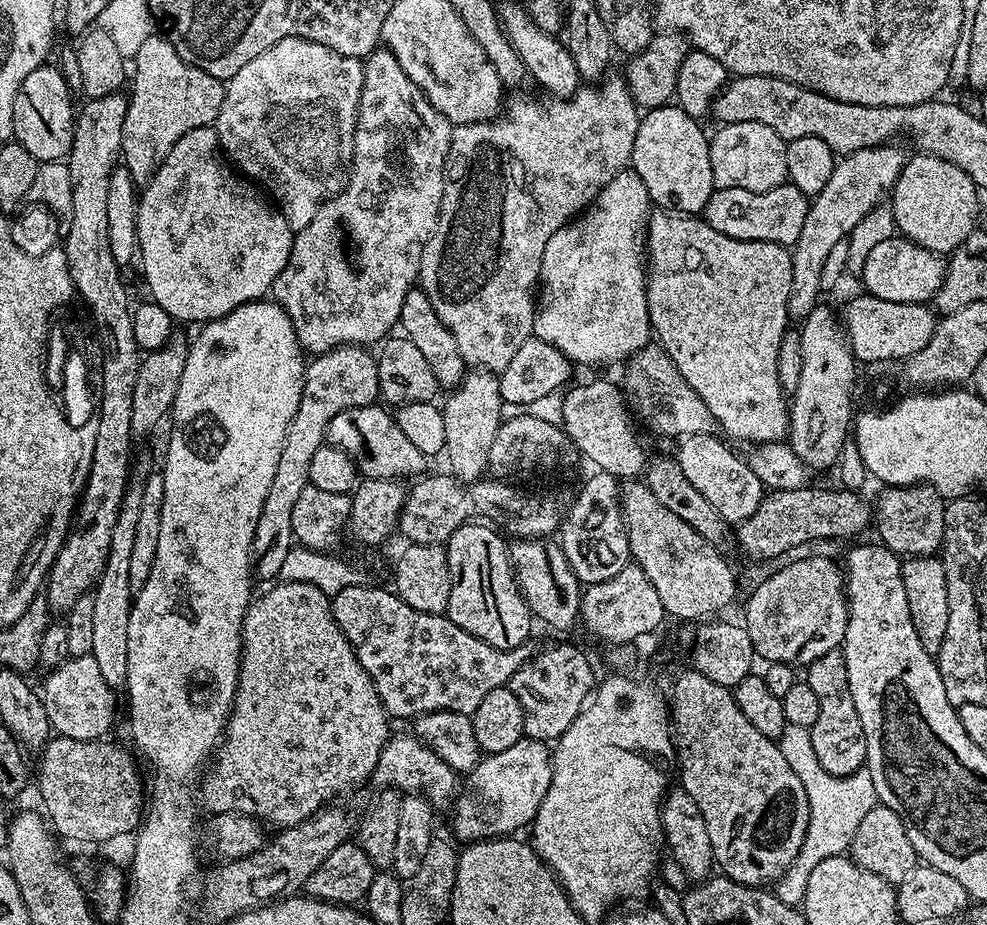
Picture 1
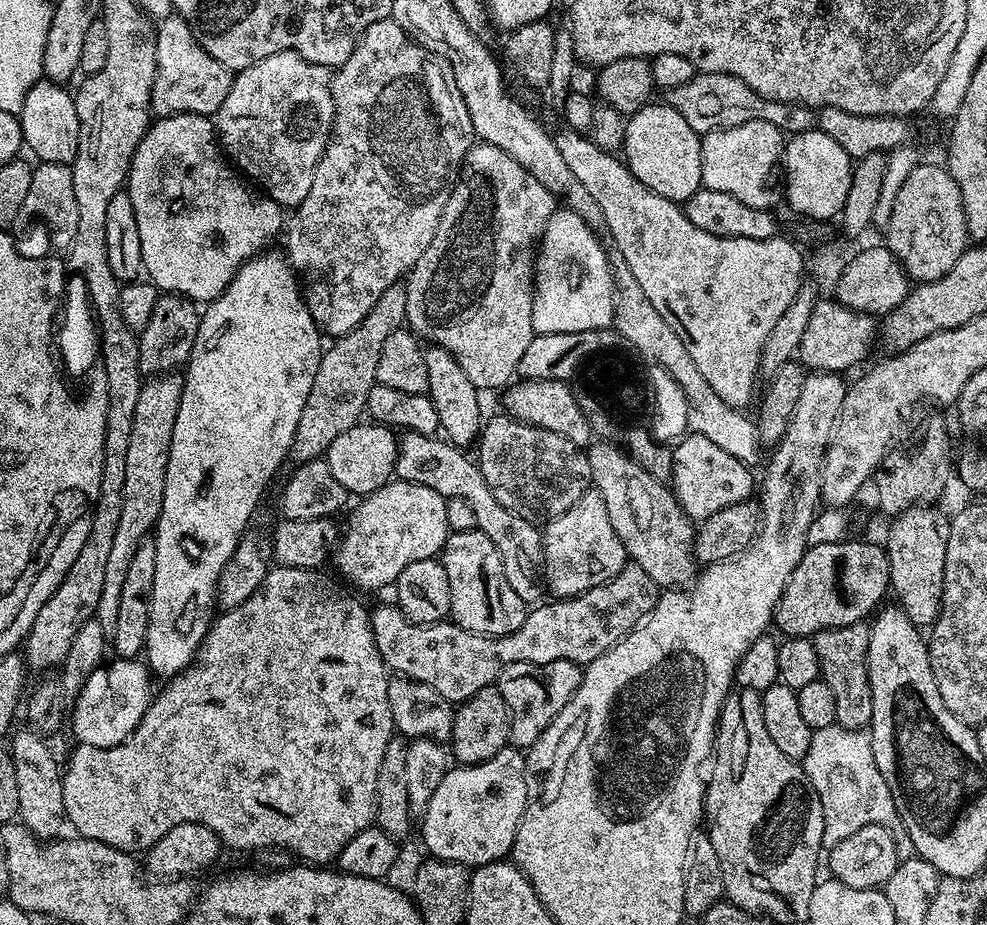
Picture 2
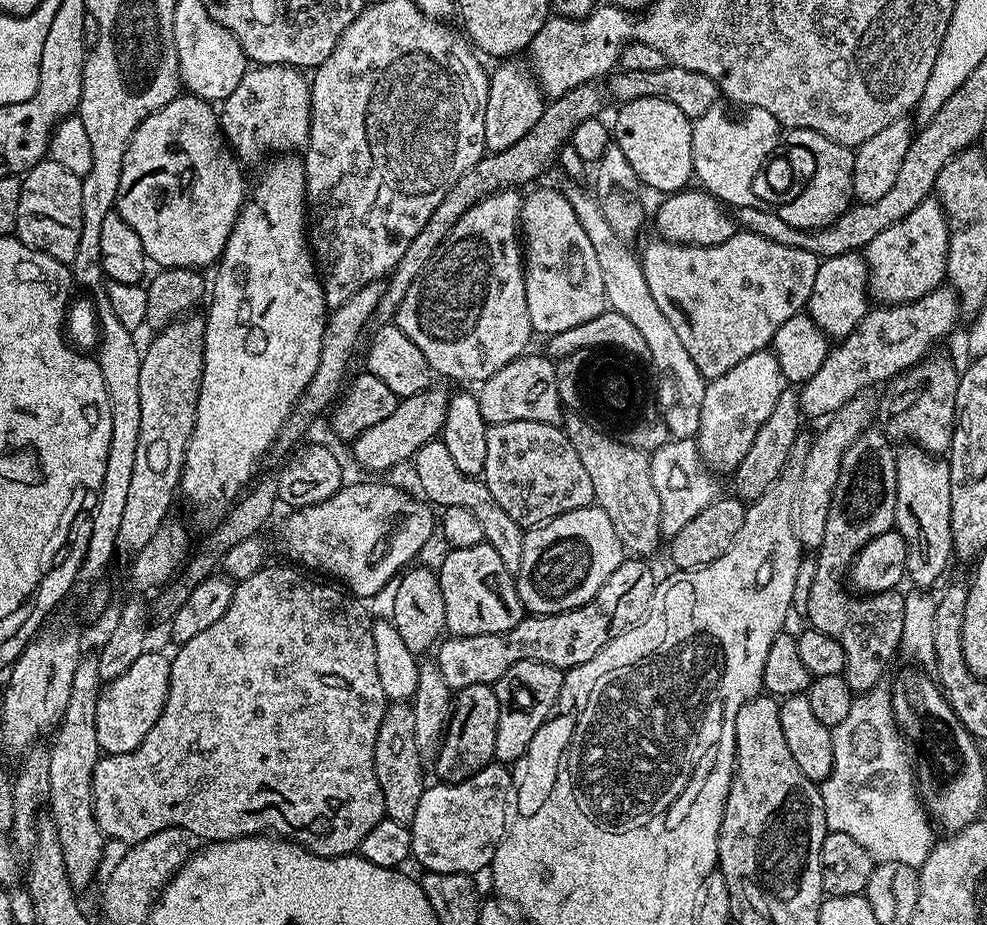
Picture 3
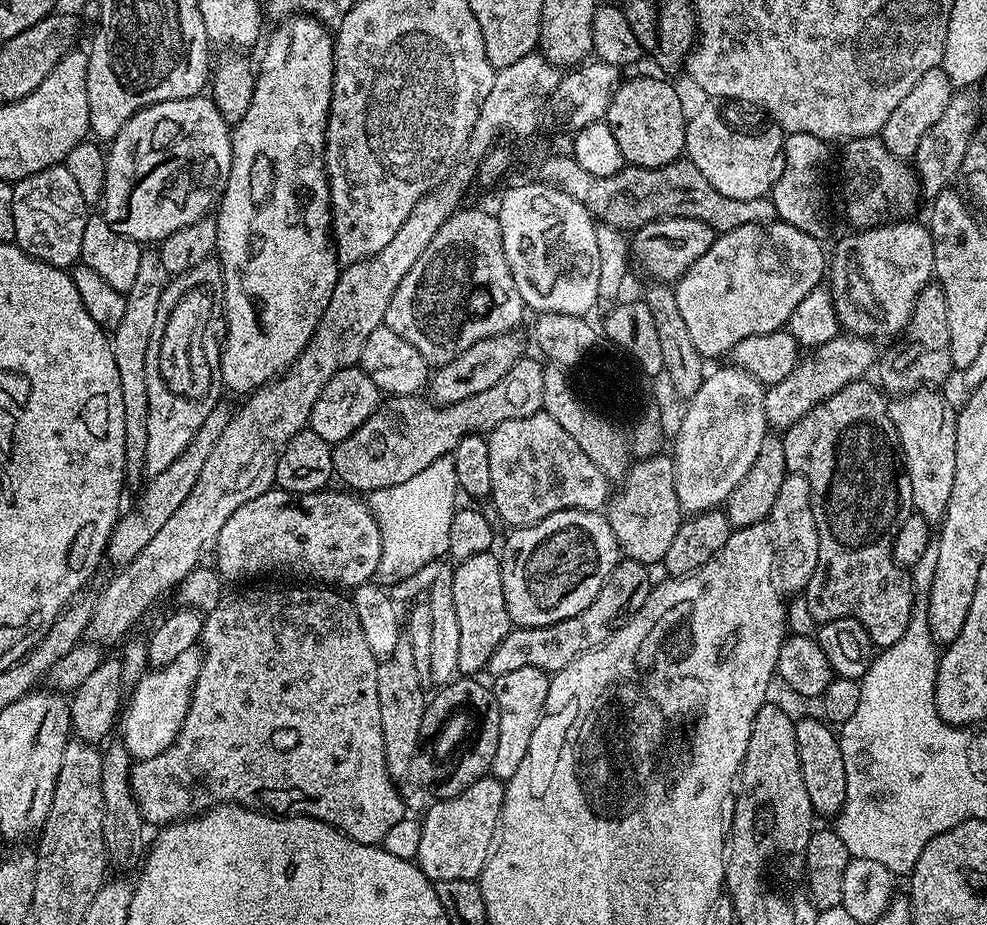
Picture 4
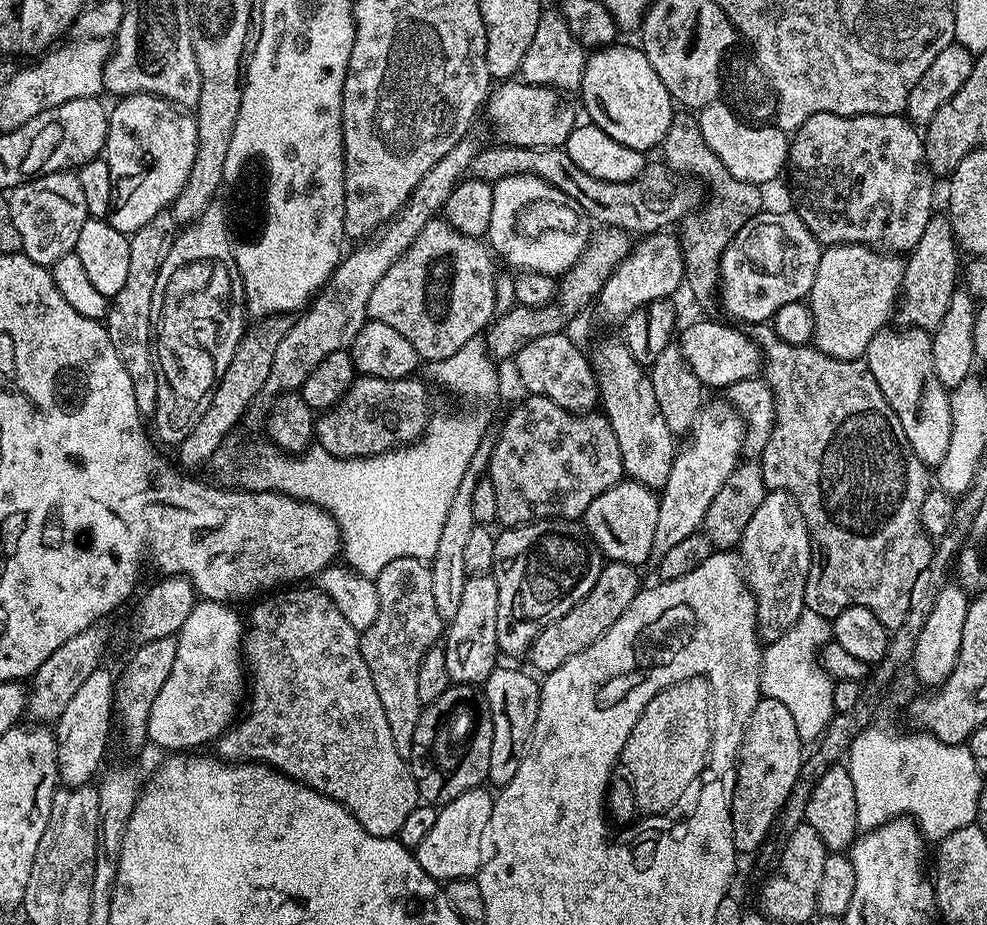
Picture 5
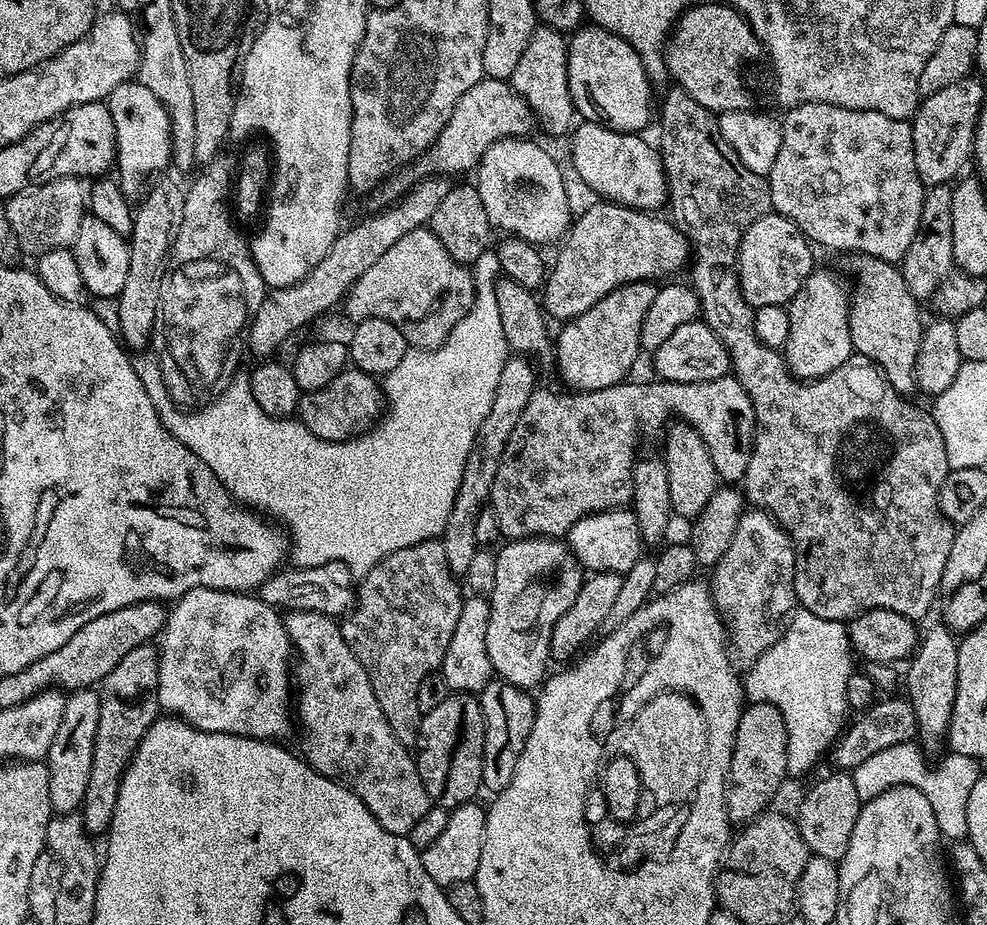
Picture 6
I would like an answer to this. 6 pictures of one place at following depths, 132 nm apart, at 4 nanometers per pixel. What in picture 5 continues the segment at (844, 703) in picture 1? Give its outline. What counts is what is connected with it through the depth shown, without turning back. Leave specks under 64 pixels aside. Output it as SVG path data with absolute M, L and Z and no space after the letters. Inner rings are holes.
M768 322L751 325L750 335L752 341L760 348L762 378L770 386L776 403L774 430L770 430L770 438L758 457L764 487L768 490L788 492L793 496L798 502L798 510L802 510L802 518L806 518L806 530L810 534L812 561L810 562L810 574L806 578L805 609L814 614L834 618L842 610L857 604L869 608L889 630L902 626L907 611L910 610L910 596L914 582L917 581L918 574L925 570L927 564L931 562L934 545L928 533L920 526L922 502L930 490L929 465L924 464L914 454L914 450L902 430L902 422L898 422L898 414L894 414L890 402L886 402L882 390L878 390L878 382L874 382L874 374L870 374L867 363L863 359L839 360L822 354L815 346L782 342L782 338L778 338L778 334Z

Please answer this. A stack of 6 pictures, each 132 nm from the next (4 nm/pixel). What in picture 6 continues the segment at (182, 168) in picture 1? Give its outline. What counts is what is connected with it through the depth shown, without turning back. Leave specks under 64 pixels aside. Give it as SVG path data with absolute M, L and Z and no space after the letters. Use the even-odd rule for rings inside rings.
M135 79L125 80L124 83L114 86L112 93L106 97L106 103L114 122L117 145L128 144L128 152L120 150L116 154L114 168L115 171L120 171L118 183L125 196L136 198L149 187L153 178L163 173L160 171L164 167L169 167L172 159L170 118L162 102L158 102L158 98L154 98L154 94L150 94L150 90L146 90L146 86L142 86Z

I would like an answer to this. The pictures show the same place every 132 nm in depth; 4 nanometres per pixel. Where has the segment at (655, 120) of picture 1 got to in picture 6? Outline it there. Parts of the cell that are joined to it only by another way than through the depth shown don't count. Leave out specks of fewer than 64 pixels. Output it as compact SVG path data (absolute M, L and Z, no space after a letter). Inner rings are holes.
M591 22L571 33L568 40L568 85L570 86L570 98L573 109L580 112L585 121L590 124L600 124L603 128L609 128L615 132L643 133L648 119L654 116L654 100L652 104L653 81L649 80L642 58L618 34L614 34L605 28L599 28Z

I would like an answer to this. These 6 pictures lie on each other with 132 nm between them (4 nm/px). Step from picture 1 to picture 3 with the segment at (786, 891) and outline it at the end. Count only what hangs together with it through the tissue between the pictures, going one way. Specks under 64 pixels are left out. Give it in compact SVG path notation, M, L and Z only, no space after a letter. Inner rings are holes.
M877 686L870 692L857 695L850 706L850 714L842 723L832 729L834 758L828 777L819 785L822 794L822 806L826 810L826 822L829 832L850 834L854 842L861 844L872 855L873 861L902 862L919 870L932 853L933 821L924 811L918 795L918 781L914 771L913 757L908 757L906 741L896 726L892 713L892 693L887 687Z

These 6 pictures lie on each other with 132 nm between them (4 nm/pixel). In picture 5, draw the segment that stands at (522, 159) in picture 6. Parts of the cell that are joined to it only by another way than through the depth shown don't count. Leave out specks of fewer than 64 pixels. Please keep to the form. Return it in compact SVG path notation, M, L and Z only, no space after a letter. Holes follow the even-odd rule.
M518 174L492 184L492 201L494 207L490 210L490 226L486 240L499 259L501 256L510 267L520 272L537 272L553 278L560 278L571 272L574 262L580 260L590 239L590 221L578 206L578 202L574 202L574 198L566 198L562 190L550 186L542 178Z

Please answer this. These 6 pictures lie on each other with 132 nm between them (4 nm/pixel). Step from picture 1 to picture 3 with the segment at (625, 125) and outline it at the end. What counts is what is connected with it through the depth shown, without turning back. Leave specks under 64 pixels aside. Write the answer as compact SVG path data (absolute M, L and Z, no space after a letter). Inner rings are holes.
M501 190L492 193L491 196L484 196L477 204L470 206L458 218L458 222L454 222L447 238L440 244L440 251L435 252L432 261L420 271L414 286L410 286L409 292L406 293L406 298L402 298L402 306L398 306L394 323L400 327L402 334L406 334L406 338L410 338L410 342L414 342L414 346L418 346L418 350L422 350L422 354L426 354L426 362L432 367L433 373L437 377L445 376L448 380L483 382L489 380L498 370L502 370L502 366L514 362L529 351L528 343L534 339L534 333L530 322L530 310L526 306L526 286L524 285L524 269L522 267L522 240L518 235L522 196L521 193L518 193L519 191L516 190Z

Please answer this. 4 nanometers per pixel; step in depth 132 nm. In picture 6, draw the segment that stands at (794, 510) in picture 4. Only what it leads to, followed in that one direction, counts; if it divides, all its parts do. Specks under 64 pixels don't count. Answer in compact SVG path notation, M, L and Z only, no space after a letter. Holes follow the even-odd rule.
M745 510L738 522L738 530L734 530L730 547L711 572L712 601L721 620L726 622L731 655L741 665L750 666L784 635L797 607L796 591L792 589L796 549L787 532L769 512Z

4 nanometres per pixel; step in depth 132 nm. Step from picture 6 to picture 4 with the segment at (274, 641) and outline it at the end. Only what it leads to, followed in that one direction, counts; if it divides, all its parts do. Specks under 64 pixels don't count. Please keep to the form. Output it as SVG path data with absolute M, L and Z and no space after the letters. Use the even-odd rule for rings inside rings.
M199 647L185 650L166 667L145 672L143 678L131 689L132 697L129 700L127 697L126 707L122 712L122 743L133 761L154 758L154 754L166 750L166 746L170 746L180 733L180 727L186 718L188 700L192 697L192 687L198 678L201 659Z

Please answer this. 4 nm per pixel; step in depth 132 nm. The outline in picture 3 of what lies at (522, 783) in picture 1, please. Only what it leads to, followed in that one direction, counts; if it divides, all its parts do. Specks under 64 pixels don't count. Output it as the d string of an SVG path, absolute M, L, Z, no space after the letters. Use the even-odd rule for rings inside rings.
M493 762L468 780L457 784L436 782L433 788L425 787L410 825L412 856L424 872L477 874L491 865L510 821L514 776L504 768L503 763Z

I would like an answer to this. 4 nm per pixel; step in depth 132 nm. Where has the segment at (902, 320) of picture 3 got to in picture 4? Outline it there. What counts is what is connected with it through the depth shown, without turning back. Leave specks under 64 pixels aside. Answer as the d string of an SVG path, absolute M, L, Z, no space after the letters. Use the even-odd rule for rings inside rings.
M835 336L830 338L830 342L805 355L796 365L796 369L786 374L786 378L782 378L782 382L767 385L764 389L764 405L769 429L786 430L794 426L810 409L842 390L842 386L846 386L851 380L865 379L869 375L867 372L873 371L878 360L878 348L876 352L872 344L875 343L867 336Z

